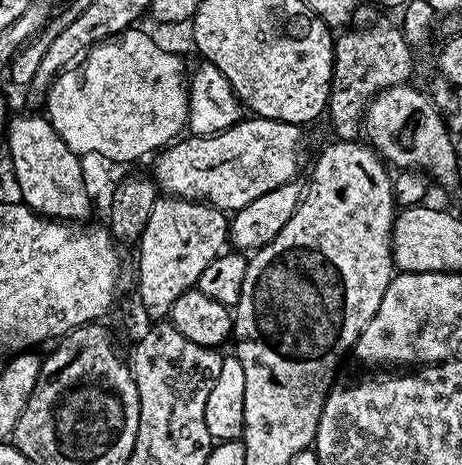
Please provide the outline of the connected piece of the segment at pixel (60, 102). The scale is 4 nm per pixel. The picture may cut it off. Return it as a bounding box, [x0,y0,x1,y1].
[44,29,189,165]

